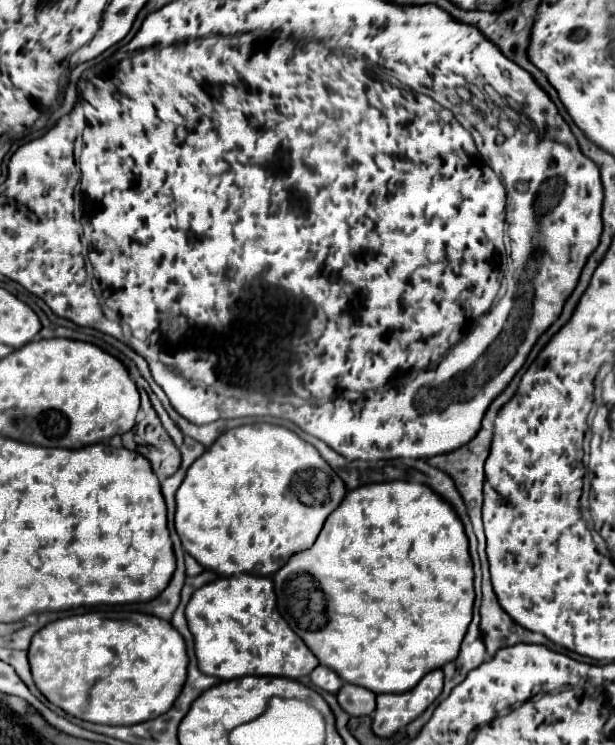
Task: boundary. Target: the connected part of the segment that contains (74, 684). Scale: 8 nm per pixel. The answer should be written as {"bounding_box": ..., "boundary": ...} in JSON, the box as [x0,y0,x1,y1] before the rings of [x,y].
{"bounding_box":[29,611,189,726],"boundary":[[[89,611],[55,620],[41,628],[31,640],[29,664],[41,694],[67,714],[95,724],[129,726],[161,716],[173,706],[185,684],[189,658],[183,636],[163,618],[134,612],[127,620],[110,620],[99,616],[99,611]]]}

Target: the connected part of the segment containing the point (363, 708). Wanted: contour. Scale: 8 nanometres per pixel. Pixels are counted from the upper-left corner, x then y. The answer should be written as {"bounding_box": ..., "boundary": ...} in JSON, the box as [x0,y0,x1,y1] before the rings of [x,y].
{"bounding_box":[337,684,375,716],"boundary":[[[345,684],[339,692],[337,692],[339,704],[345,712],[349,712],[351,716],[369,716],[371,712],[375,712],[375,694],[369,692],[367,688],[355,686],[355,684]]]}

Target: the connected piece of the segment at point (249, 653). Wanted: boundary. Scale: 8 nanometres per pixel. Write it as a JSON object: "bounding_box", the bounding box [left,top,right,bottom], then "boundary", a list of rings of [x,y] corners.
{"bounding_box":[185,576,319,680],"boundary":[[[267,576],[217,578],[193,592],[185,616],[195,638],[201,672],[209,676],[221,676],[221,680],[241,676],[301,678],[319,666],[317,656],[277,612],[273,580]]]}

